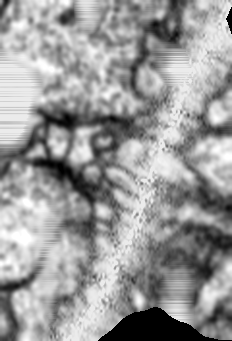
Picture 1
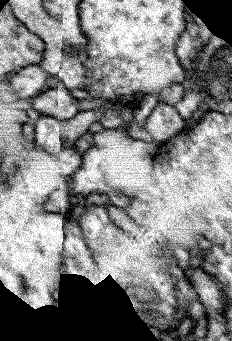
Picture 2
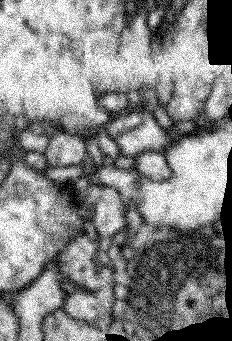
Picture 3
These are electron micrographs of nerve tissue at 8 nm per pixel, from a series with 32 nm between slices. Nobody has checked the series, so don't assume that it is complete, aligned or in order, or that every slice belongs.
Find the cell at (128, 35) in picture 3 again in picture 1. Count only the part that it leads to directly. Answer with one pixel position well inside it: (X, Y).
(150, 76)

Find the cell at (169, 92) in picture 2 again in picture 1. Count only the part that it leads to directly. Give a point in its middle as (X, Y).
(36, 153)

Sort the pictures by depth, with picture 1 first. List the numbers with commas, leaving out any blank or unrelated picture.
1, 2, 3

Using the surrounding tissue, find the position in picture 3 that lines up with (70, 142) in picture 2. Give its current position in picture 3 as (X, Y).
(134, 174)

